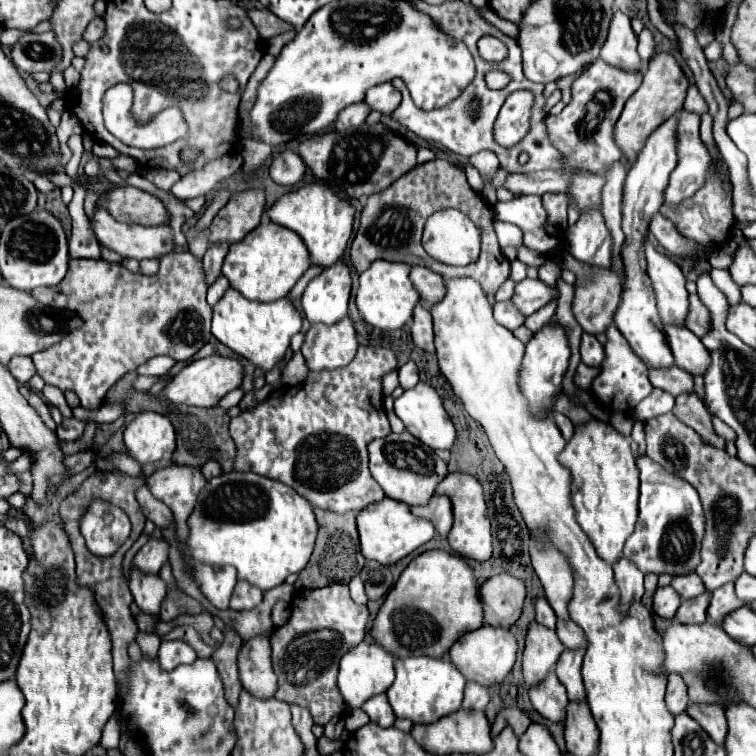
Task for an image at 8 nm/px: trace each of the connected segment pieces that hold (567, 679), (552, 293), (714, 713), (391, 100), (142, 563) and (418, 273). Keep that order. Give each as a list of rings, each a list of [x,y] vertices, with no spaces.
[[[583,648],[577,650],[563,650],[559,656],[555,674],[561,680],[561,684],[567,688],[569,700],[579,700],[585,702],[585,686],[581,678],[581,664],[583,664]]]
[[[525,278],[525,280],[517,282],[517,286],[515,286],[513,304],[519,308],[519,312],[523,316],[531,316],[533,312],[537,312],[539,308],[543,308],[545,304],[549,304],[557,298],[559,298],[557,288],[551,288],[541,280]]]
[[[689,702],[687,714],[701,724],[701,728],[717,742],[723,746],[725,734],[727,734],[727,718],[725,710],[719,704],[695,704]]]
[[[385,82],[373,86],[367,92],[365,102],[371,106],[371,110],[379,110],[381,114],[391,114],[401,104],[401,92],[397,92],[389,82]]]
[[[151,538],[133,558],[133,564],[139,566],[143,572],[157,574],[169,558],[169,542],[165,538]]]
[[[413,266],[411,268],[411,282],[417,288],[421,300],[429,304],[437,304],[445,296],[445,282],[439,274],[431,272],[425,266]]]

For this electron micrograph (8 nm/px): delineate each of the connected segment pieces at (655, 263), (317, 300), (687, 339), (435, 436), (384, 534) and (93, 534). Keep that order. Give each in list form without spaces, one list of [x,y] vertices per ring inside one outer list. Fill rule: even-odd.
[[[649,242],[645,244],[647,274],[657,294],[657,308],[665,324],[685,326],[689,312],[689,292],[685,288],[685,276],[681,268],[669,258],[659,254]]]
[[[337,260],[315,276],[301,298],[301,306],[311,324],[335,324],[347,314],[347,302],[351,296],[351,268]]]
[[[667,328],[665,334],[675,356],[675,364],[691,376],[703,376],[709,370],[711,356],[703,342],[689,328]]]
[[[419,382],[415,388],[405,390],[403,396],[395,400],[395,414],[403,420],[405,430],[411,432],[415,438],[419,438],[423,444],[427,444],[433,450],[449,450],[455,442],[455,426],[451,418],[447,416],[441,396],[435,392],[433,386]]]
[[[391,498],[381,500],[379,504],[369,504],[357,514],[357,530],[359,530],[359,542],[361,542],[361,554],[367,560],[375,560],[379,564],[395,564],[425,542],[429,542],[435,536],[435,528],[431,522],[417,518],[411,514],[409,506],[403,502],[395,502]]]
[[[93,498],[79,520],[79,530],[95,556],[111,556],[129,538],[131,522],[119,506]]]

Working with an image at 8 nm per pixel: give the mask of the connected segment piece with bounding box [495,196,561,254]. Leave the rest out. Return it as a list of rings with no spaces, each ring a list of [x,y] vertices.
[[[519,196],[511,202],[495,204],[495,220],[519,226],[525,234],[525,244],[539,254],[553,252],[561,242],[559,228],[549,228],[541,196]]]

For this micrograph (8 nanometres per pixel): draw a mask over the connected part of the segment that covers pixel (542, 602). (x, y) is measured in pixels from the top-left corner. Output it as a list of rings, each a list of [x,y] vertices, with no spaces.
[[[545,596],[537,598],[537,602],[535,602],[535,620],[537,620],[539,624],[543,624],[543,626],[547,626],[547,628],[555,630],[557,616],[555,616],[555,612],[553,612],[551,604],[545,600]]]

